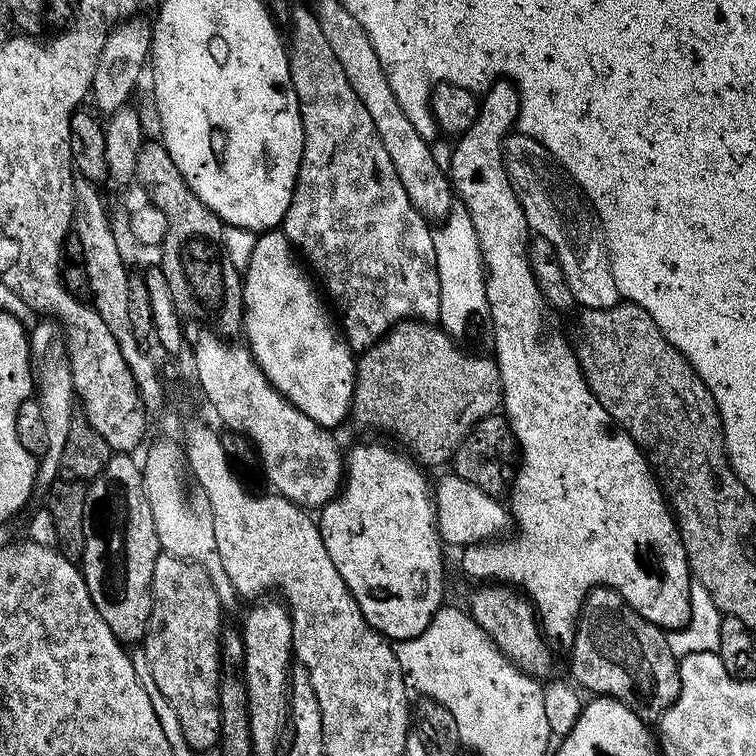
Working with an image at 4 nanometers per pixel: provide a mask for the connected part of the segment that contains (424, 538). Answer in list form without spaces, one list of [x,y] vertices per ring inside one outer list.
[[[356,444],[349,452],[347,449],[342,487],[318,512],[320,537],[322,542],[326,542],[326,554],[330,554],[334,570],[342,574],[342,582],[346,582],[366,622],[370,622],[375,632],[392,642],[409,640],[422,634],[422,630],[430,626],[436,611],[445,603],[446,548],[436,529],[434,492],[430,480],[428,484],[423,476],[425,473],[421,465],[403,451],[400,452],[391,452],[384,444]]]

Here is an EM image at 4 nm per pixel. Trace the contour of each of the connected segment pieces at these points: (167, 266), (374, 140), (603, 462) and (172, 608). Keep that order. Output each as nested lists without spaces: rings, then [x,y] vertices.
[[[163,143],[143,145],[137,155],[135,179],[144,183],[144,192],[148,195],[145,197],[151,204],[166,214],[168,229],[159,249],[158,266],[168,280],[172,301],[185,317],[193,316],[209,324],[216,331],[213,333],[232,338],[228,336],[239,333],[244,323],[244,285],[241,269],[230,262],[226,250],[224,221],[200,201],[194,190],[190,190],[186,178],[182,178],[182,170],[174,166],[174,158],[170,158]]]
[[[293,7],[290,12],[290,21],[292,20],[292,29],[286,32],[286,47],[288,49],[288,65],[290,66],[290,74],[294,82],[294,90],[296,97],[300,103],[300,117],[302,118],[302,126],[304,127],[304,153],[302,154],[302,162],[300,169],[296,175],[296,185],[292,191],[292,201],[286,210],[282,221],[282,231],[284,237],[290,241],[293,249],[306,261],[307,267],[320,275],[319,283],[324,283],[323,291],[329,292],[332,295],[331,303],[336,303],[335,311],[338,313],[339,323],[342,325],[342,335],[348,342],[349,348],[353,353],[363,353],[371,344],[376,344],[391,328],[397,324],[411,322],[414,320],[423,320],[425,322],[436,322],[440,318],[440,279],[436,273],[436,255],[434,254],[434,244],[432,242],[433,231],[429,228],[429,221],[420,214],[418,209],[412,204],[410,198],[403,188],[402,182],[399,181],[398,173],[394,168],[393,162],[390,160],[390,155],[382,146],[382,140],[378,136],[378,131],[375,130],[374,121],[370,118],[370,113],[366,110],[366,106],[362,104],[362,99],[355,94],[354,89],[347,81],[346,73],[342,70],[342,65],[334,56],[334,52],[330,50],[329,43],[325,41],[325,35],[322,34],[318,18],[313,9]]]
[[[507,78],[495,80],[483,93],[480,100],[480,113],[470,126],[455,141],[452,149],[452,163],[450,165],[450,183],[455,195],[462,203],[463,211],[468,213],[470,222],[474,226],[474,234],[478,234],[480,243],[480,254],[484,257],[484,285],[486,286],[486,298],[490,306],[492,315],[492,329],[494,330],[494,359],[496,365],[500,367],[500,381],[502,382],[502,412],[508,417],[508,424],[512,427],[512,432],[516,435],[516,447],[518,449],[518,467],[516,475],[510,485],[510,516],[514,521],[514,528],[520,531],[517,540],[508,540],[505,544],[500,542],[485,542],[482,544],[469,544],[459,553],[460,568],[468,576],[480,580],[476,582],[499,582],[504,586],[515,586],[530,601],[536,609],[537,617],[540,621],[541,629],[549,641],[567,645],[572,637],[576,635],[576,621],[580,618],[580,610],[584,607],[584,599],[593,588],[613,588],[642,619],[657,624],[665,630],[681,628],[690,618],[690,588],[693,582],[692,574],[688,571],[688,559],[686,550],[680,541],[680,532],[676,529],[676,521],[666,503],[666,497],[656,482],[648,467],[648,459],[642,455],[640,448],[625,432],[621,432],[615,427],[612,419],[606,414],[606,410],[598,402],[598,398],[590,390],[590,386],[584,380],[584,372],[580,368],[580,362],[576,358],[573,345],[568,344],[566,337],[560,333],[560,328],[556,325],[556,320],[552,317],[552,308],[544,301],[544,296],[540,293],[540,284],[536,281],[536,276],[532,273],[532,264],[528,261],[528,236],[530,229],[524,217],[522,206],[518,198],[511,189],[507,180],[506,166],[504,165],[504,140],[513,131],[516,119],[520,113],[520,95],[516,85]]]
[[[167,554],[157,558],[152,579],[152,609],[144,631],[142,651],[158,690],[162,690],[162,698],[170,702],[178,718],[182,738],[186,738],[188,745],[198,754],[204,754],[207,748],[215,749],[220,739],[220,616],[222,609],[218,596],[202,566]]]

